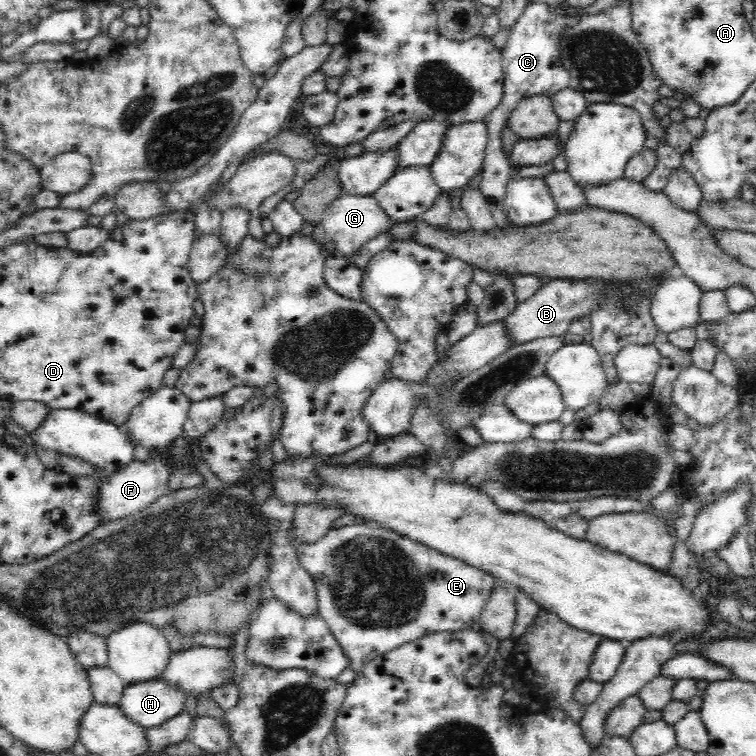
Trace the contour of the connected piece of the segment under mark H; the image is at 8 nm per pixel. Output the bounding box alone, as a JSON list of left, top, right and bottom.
[116,679,185,728]

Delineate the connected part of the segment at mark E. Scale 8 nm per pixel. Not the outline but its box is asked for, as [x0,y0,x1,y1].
[297,522,498,687]

